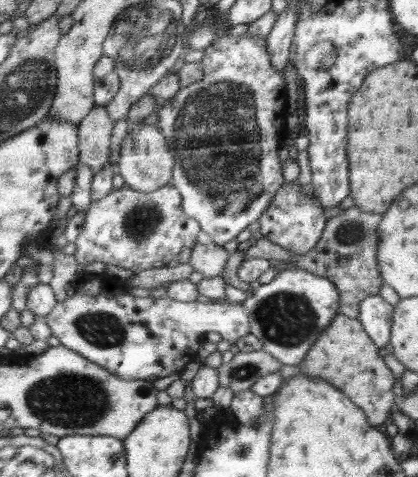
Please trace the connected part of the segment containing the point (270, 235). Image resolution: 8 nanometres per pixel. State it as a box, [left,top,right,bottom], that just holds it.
[258,179,328,260]

